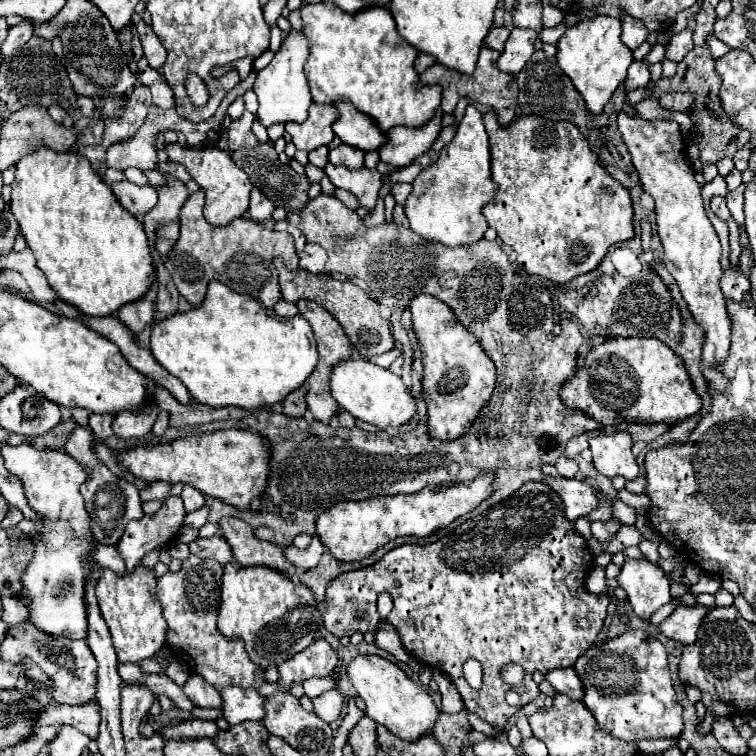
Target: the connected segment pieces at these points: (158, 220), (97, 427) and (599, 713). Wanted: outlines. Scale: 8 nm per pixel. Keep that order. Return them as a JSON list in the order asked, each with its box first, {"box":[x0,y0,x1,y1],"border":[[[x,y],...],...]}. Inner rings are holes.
[{"box":[144,176,188,252],"border":[[[166,176],[166,180],[168,180],[168,186],[158,190],[158,204],[144,218],[144,230],[148,234],[148,242],[150,242],[152,252],[154,252],[154,242],[156,242],[156,228],[164,222],[178,220],[180,208],[188,198],[186,186],[180,180],[174,180],[170,176]]]},{"box":[90,414,114,438],"border":[[[90,414],[90,428],[92,428],[94,436],[110,438],[114,434],[112,420],[114,420],[114,416],[108,416],[108,414]]]},{"box":[574,630,682,742],"border":[[[628,630],[614,640],[592,644],[586,654],[578,658],[574,670],[584,682],[584,704],[600,728],[626,742],[674,738],[682,734],[682,706],[676,700],[666,658],[664,644],[642,630]]]}]

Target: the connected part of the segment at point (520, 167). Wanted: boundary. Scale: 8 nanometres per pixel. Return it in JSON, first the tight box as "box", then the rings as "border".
{"box":[482,110,634,284],"border":[[[492,110],[484,114],[484,126],[490,138],[492,180],[500,184],[500,192],[482,212],[488,226],[498,232],[498,238],[516,250],[516,262],[524,272],[562,284],[594,270],[610,246],[634,238],[630,192],[598,164],[598,156],[588,148],[586,138],[576,126],[550,122],[540,116],[520,116],[510,126],[502,128]]]}

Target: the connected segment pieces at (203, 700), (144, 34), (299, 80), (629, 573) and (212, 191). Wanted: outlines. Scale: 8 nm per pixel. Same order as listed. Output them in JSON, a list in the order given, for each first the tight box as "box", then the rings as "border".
[{"box":[182,674,220,708],"border":[[[192,674],[186,684],[182,686],[186,698],[194,704],[194,706],[202,706],[202,708],[220,708],[220,692],[216,688],[212,688],[204,678]]]},{"box":[132,14,166,70],"border":[[[140,14],[132,16],[132,26],[138,30],[138,36],[140,36],[140,42],[142,42],[142,50],[144,50],[144,56],[146,56],[150,68],[160,70],[164,66],[164,62],[166,62],[166,48],[156,38],[152,28],[142,20]]]},{"box":[254,32,312,128],"border":[[[290,32],[276,52],[274,60],[258,72],[254,82],[254,94],[258,96],[258,112],[256,118],[260,124],[270,128],[272,124],[288,124],[288,122],[304,122],[308,116],[308,108],[312,104],[310,88],[304,74],[304,62],[308,58],[308,40],[302,32]]]},{"box":[616,560,672,620],"border":[[[626,560],[616,580],[626,590],[638,618],[648,620],[660,606],[672,600],[666,574],[648,560]]]},{"box":[166,144,252,226],"border":[[[168,144],[166,154],[170,162],[186,166],[192,180],[204,190],[206,194],[206,206],[204,206],[204,218],[212,226],[226,226],[234,218],[240,218],[250,204],[250,190],[252,182],[248,180],[246,172],[240,170],[228,152],[222,152],[218,148],[204,148],[204,150],[192,150],[192,148],[180,148],[178,144]]]}]

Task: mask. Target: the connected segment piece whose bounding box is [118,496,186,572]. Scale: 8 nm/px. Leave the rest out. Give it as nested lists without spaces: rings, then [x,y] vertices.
[[[172,496],[162,502],[162,508],[156,514],[146,514],[138,522],[128,522],[124,536],[118,542],[118,550],[126,560],[126,570],[132,572],[132,568],[136,568],[148,552],[172,544],[184,522],[184,516],[186,510],[182,500]]]

